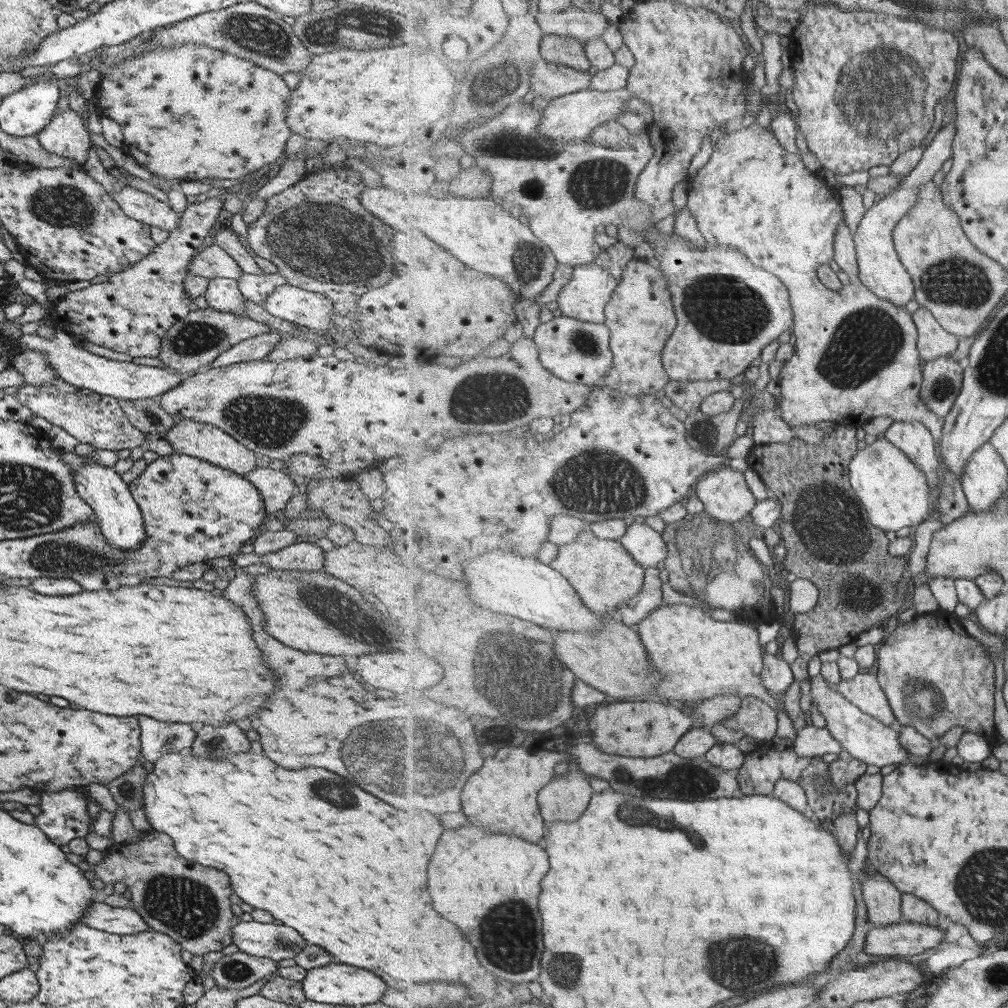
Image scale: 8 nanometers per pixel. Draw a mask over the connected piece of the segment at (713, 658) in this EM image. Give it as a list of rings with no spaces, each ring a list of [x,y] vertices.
[[[687,604],[661,606],[653,611],[645,620],[635,625],[643,646],[648,648],[652,667],[662,674],[661,684],[656,690],[655,699],[670,703],[692,705],[717,696],[740,696],[743,700],[748,697],[766,698],[770,700],[769,689],[763,684],[762,672],[765,668],[764,646],[759,640],[757,627],[745,625],[737,621],[719,622],[724,620],[713,618],[699,607]]]

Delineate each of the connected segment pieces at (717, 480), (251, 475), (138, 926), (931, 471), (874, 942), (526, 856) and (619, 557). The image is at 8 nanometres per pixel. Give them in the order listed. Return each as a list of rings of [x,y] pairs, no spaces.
[[[730,467],[713,471],[695,486],[706,511],[719,520],[745,525],[758,501],[747,486],[745,474]]]
[[[258,468],[249,471],[245,478],[261,496],[265,512],[277,512],[285,508],[292,494],[297,490],[290,473],[283,470]]]
[[[93,902],[86,908],[80,922],[109,934],[135,934],[149,930],[141,917],[131,907],[112,907]]]
[[[894,422],[885,432],[885,438],[904,450],[909,455],[909,460],[925,472],[929,482],[929,494],[935,486],[940,487],[937,442],[924,422]]]
[[[902,919],[889,926],[874,926],[866,932],[864,952],[885,957],[931,953],[944,942],[945,932],[937,926]]]
[[[463,826],[443,834],[441,846],[437,846],[437,854],[429,866],[429,890],[433,890],[433,904],[437,910],[469,934],[469,940],[477,946],[477,954],[489,973],[514,983],[533,983],[540,977],[541,958],[545,952],[539,894],[541,880],[547,876],[549,868],[549,854],[537,844],[519,836],[493,834],[493,831],[479,826]]]
[[[589,523],[575,542],[557,546],[557,554],[548,565],[564,574],[577,589],[585,606],[599,616],[610,616],[621,605],[635,598],[641,592],[646,577],[646,568],[636,561],[621,540],[598,538]]]

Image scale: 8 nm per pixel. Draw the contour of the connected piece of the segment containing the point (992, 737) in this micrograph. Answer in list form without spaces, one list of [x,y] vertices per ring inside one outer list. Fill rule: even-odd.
[[[937,610],[919,614],[911,623],[898,624],[878,652],[878,676],[881,686],[898,718],[898,727],[915,727],[930,741],[941,740],[951,728],[961,726],[965,732],[976,733],[999,745],[995,730],[995,664],[987,649],[965,632],[953,612]]]

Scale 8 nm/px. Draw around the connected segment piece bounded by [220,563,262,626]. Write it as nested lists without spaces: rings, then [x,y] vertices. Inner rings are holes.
[[[231,563],[234,570],[234,576],[228,585],[223,589],[220,596],[229,600],[231,604],[243,608],[243,612],[247,614],[247,618],[251,620],[251,624],[259,624],[261,626],[262,610],[257,608],[252,595],[252,584],[254,584],[254,576],[243,571],[243,567],[238,567],[235,563]]]

